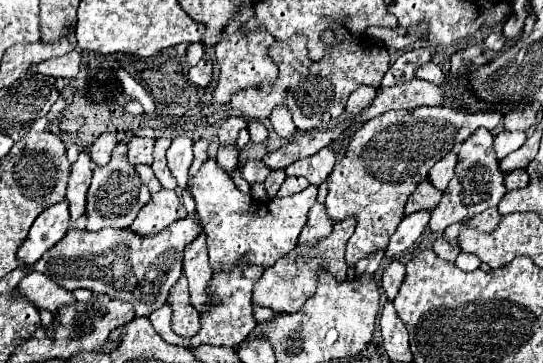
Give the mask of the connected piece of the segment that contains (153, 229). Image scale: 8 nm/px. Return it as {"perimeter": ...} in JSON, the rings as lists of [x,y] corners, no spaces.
{"perimeter":[[[159,190],[141,208],[137,220],[129,226],[131,232],[141,236],[155,236],[181,218],[181,200],[173,190]]]}

